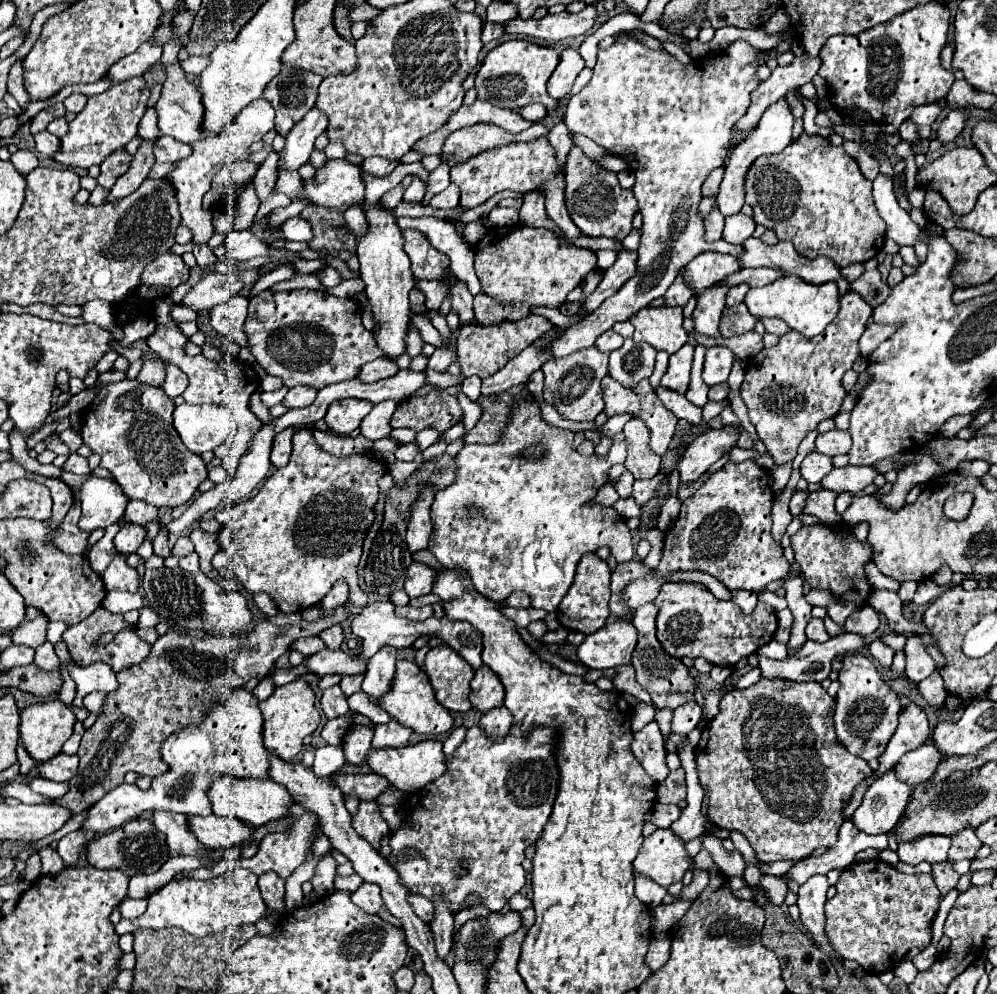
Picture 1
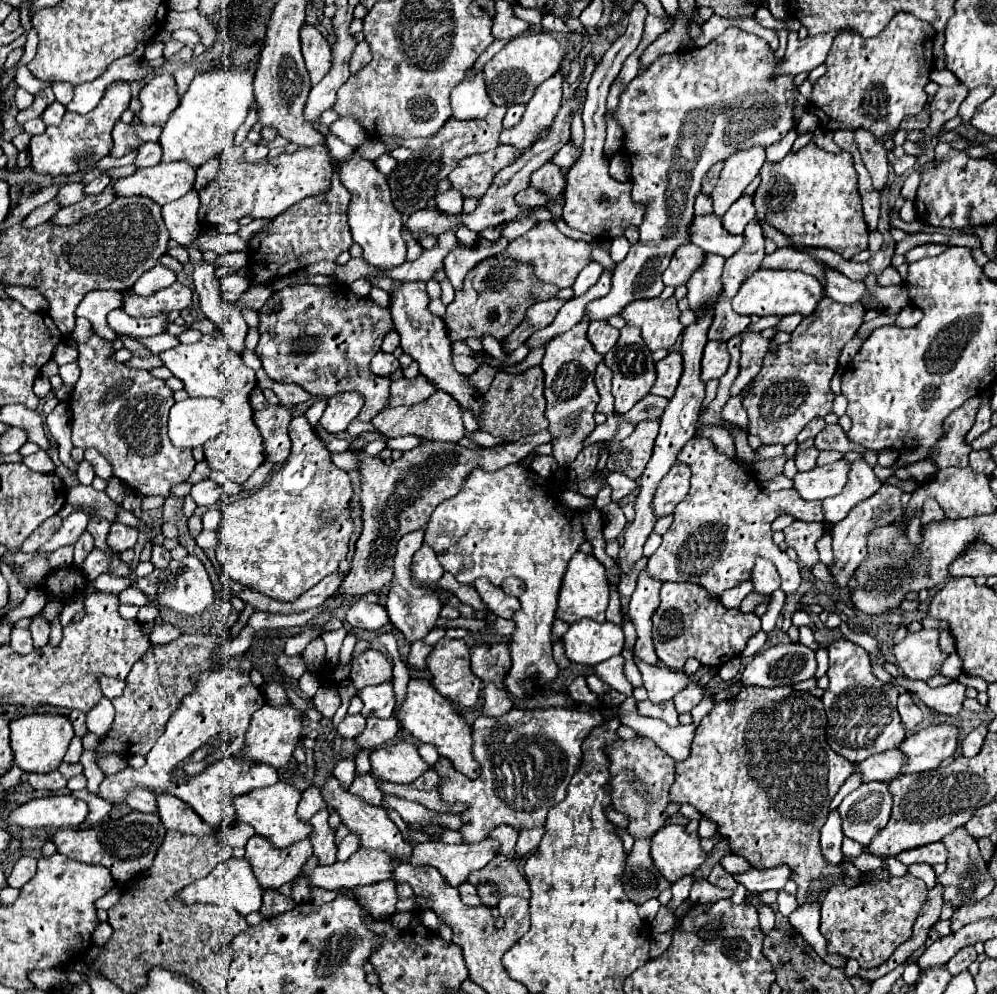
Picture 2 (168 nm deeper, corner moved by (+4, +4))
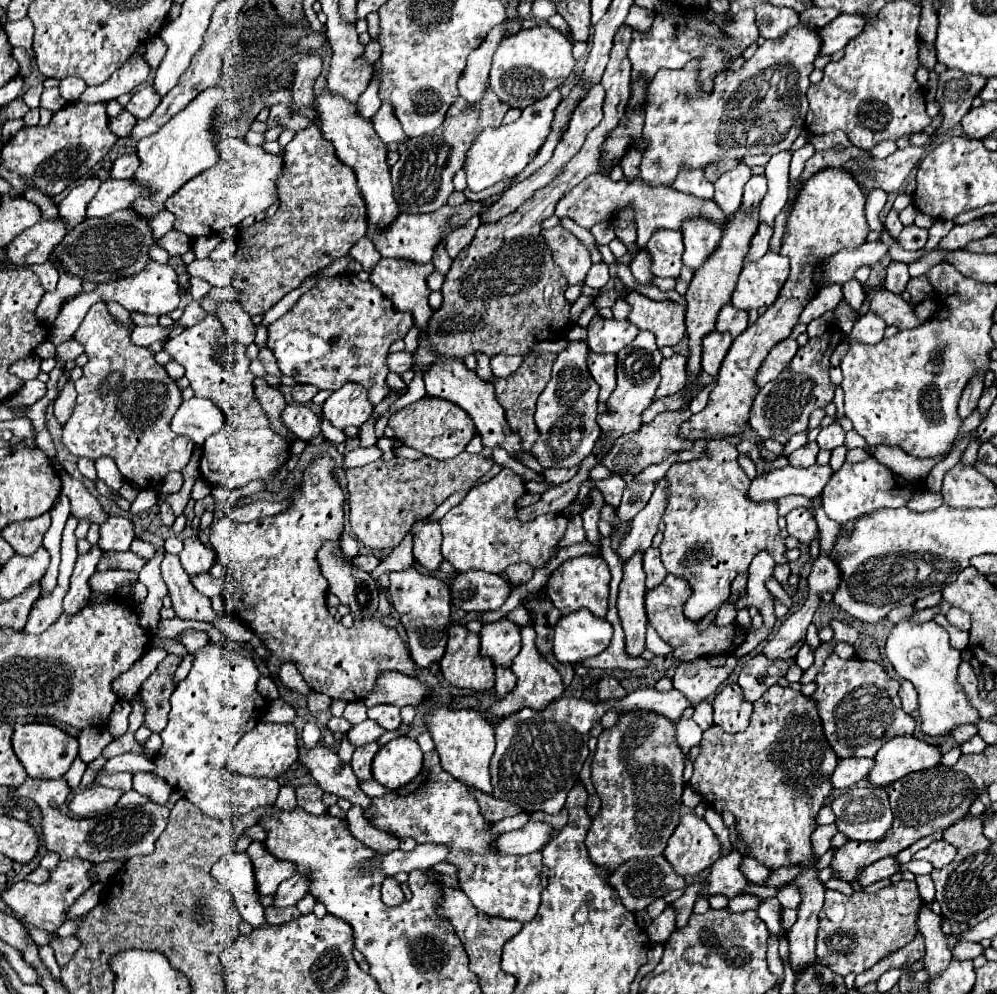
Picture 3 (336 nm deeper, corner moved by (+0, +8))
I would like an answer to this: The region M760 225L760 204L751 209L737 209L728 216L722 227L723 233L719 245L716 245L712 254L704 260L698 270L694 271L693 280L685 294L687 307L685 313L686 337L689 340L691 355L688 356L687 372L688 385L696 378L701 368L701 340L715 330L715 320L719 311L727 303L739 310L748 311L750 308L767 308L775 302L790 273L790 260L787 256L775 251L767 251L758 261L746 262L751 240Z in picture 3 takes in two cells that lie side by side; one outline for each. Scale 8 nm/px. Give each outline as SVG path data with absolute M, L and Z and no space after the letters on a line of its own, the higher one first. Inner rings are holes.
M760 204L753 205L751 209L737 209L728 216L722 227L723 233L719 245L716 245L712 254L704 260L698 270L694 271L693 280L689 282L689 288L685 294L687 307L685 313L686 337L689 340L691 355L688 356L687 372L688 385L696 378L696 373L701 368L701 340L715 330L715 320L723 306L730 303L738 280L740 269L743 268L745 257L749 252L751 240L760 225Z
M767 251L758 261L743 263L730 304L739 310L767 308L775 302L790 273L790 260Z

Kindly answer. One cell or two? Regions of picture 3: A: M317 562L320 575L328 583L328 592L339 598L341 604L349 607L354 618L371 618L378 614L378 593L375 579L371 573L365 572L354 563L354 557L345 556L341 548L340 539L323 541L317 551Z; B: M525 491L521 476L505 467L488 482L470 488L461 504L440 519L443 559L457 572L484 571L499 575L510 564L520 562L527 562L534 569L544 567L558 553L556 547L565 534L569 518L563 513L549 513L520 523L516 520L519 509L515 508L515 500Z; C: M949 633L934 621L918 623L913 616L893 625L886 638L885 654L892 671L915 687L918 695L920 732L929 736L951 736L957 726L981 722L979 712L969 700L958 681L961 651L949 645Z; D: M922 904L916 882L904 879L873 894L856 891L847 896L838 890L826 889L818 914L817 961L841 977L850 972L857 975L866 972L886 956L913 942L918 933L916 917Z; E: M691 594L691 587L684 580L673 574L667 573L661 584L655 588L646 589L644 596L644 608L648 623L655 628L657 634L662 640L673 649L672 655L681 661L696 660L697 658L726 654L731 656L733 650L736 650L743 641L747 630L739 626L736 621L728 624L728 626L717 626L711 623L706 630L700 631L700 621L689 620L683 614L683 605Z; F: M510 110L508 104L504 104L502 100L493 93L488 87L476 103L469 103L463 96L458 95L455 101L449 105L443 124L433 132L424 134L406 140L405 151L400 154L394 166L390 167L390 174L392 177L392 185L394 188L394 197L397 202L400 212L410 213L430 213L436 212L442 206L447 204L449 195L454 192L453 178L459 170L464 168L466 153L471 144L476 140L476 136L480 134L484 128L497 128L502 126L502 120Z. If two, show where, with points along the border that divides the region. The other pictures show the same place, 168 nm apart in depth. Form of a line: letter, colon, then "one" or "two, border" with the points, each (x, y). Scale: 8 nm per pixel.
A: one
B: one
C: one
D: one
E: one
F: one

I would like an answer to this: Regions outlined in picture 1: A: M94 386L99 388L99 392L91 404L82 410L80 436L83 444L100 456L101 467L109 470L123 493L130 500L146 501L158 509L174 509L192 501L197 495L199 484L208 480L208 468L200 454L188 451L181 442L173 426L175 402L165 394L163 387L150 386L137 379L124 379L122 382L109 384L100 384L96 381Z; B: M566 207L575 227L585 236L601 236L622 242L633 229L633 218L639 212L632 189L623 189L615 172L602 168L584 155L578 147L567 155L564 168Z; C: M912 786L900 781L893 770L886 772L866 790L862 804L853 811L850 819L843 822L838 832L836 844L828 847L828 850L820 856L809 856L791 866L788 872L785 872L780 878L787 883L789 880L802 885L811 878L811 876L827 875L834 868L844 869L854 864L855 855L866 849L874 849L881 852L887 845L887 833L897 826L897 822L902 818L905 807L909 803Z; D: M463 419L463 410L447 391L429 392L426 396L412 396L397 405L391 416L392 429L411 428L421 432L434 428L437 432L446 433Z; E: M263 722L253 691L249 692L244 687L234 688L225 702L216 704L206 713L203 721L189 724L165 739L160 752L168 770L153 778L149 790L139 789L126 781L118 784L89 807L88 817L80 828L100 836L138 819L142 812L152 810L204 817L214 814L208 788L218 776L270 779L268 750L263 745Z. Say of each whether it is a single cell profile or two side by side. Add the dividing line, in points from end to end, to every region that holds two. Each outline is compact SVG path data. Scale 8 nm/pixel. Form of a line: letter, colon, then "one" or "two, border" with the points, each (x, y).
A: one
B: one
C: two, border (850, 818), (860, 831), (872, 835), (881, 833), (885, 835)
D: one
E: one

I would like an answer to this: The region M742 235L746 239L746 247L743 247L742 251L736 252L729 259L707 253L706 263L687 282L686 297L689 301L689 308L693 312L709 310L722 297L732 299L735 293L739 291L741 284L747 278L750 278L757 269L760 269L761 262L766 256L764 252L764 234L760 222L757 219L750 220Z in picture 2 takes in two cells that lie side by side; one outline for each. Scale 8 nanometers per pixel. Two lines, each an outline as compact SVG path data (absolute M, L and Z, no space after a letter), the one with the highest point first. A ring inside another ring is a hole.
M757 219L750 220L742 235L746 239L746 247L726 259L723 270L722 297L732 299L735 293L747 278L750 278L766 256L764 252L764 234L762 226Z
M707 253L706 263L686 284L689 308L693 312L709 310L722 298L723 270L726 258Z

